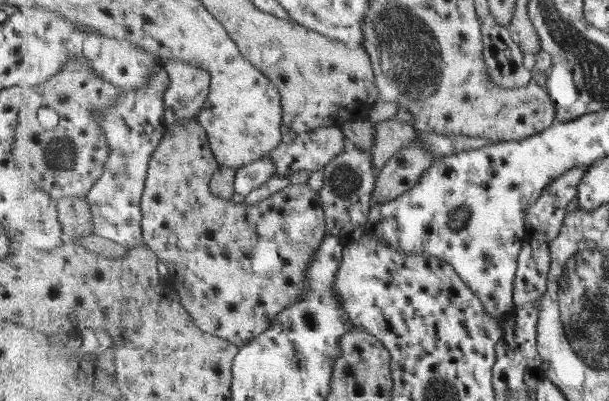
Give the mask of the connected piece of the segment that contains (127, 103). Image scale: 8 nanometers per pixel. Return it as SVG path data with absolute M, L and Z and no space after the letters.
M162 65L143 89L119 88L121 95L117 107L101 114L95 111L99 124L105 128L112 155L105 165L103 175L86 198L92 207L94 233L125 249L132 250L146 245L142 225L142 197L148 179L149 162L164 139L165 92L169 82L168 71Z

